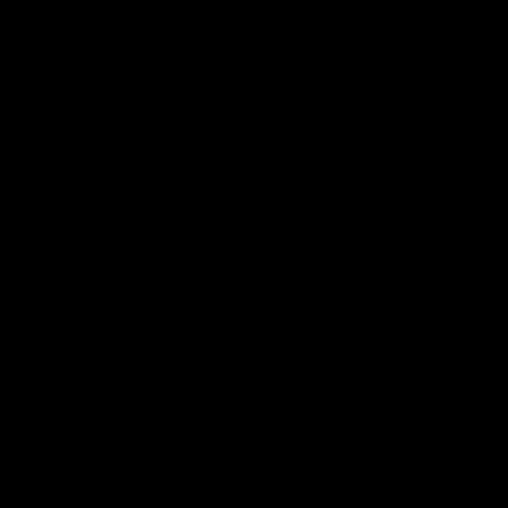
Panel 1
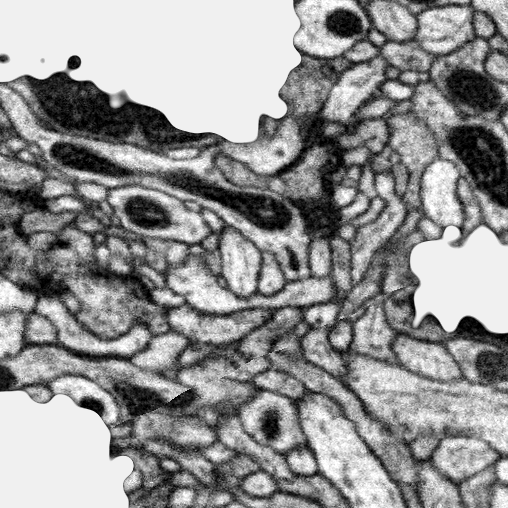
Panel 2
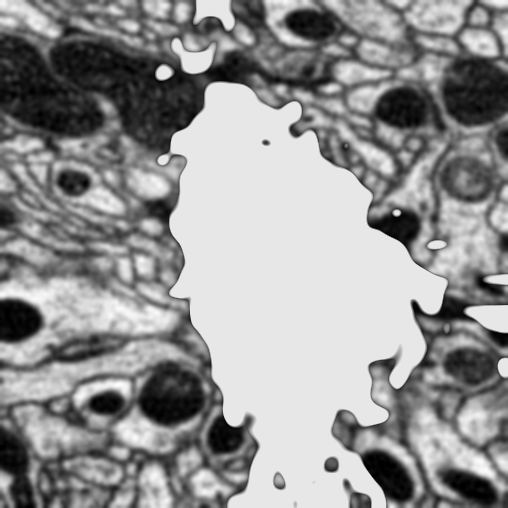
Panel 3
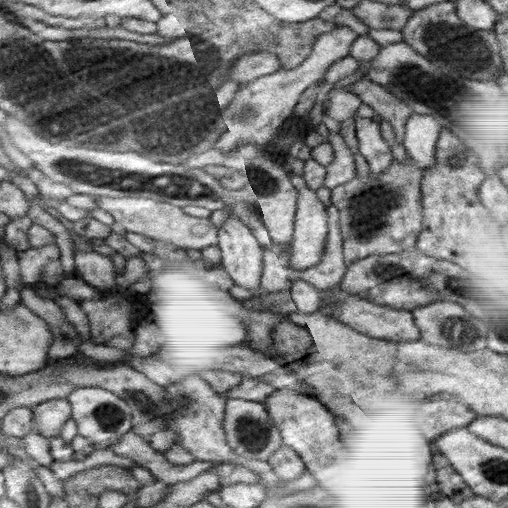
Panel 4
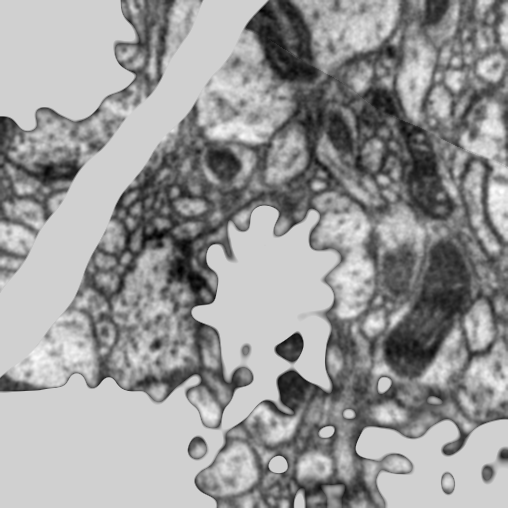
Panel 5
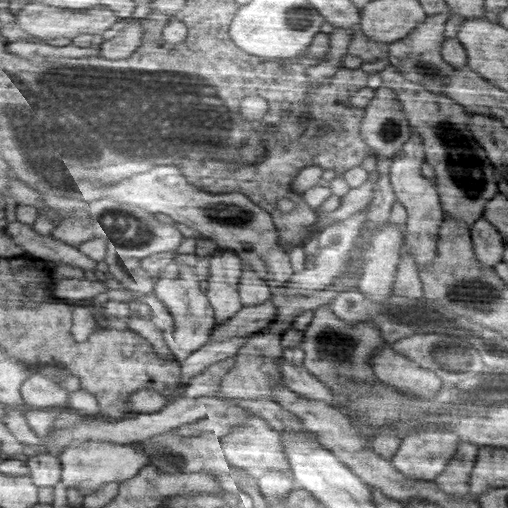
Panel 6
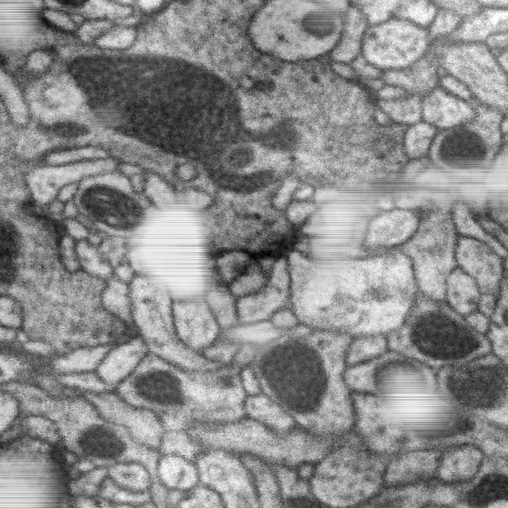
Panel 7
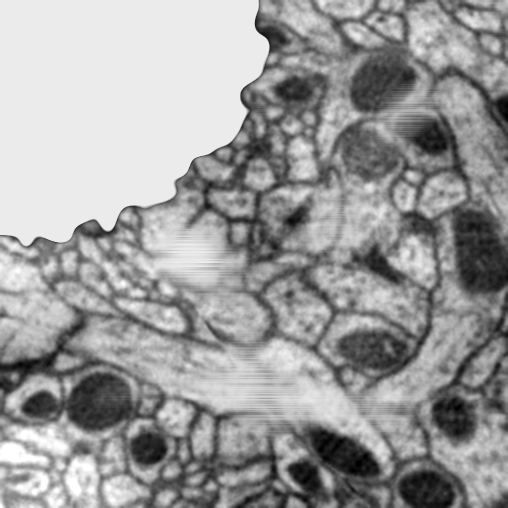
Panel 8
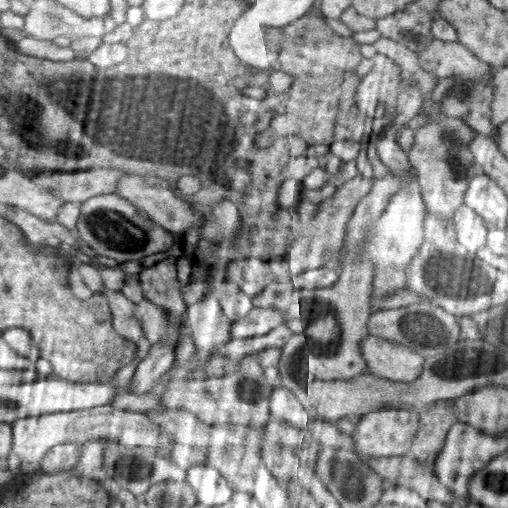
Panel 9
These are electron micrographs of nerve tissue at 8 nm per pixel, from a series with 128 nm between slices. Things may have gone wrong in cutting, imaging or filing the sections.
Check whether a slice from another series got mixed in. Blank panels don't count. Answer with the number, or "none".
5

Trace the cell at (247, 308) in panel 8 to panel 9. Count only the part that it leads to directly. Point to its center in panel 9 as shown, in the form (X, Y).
(393, 362)

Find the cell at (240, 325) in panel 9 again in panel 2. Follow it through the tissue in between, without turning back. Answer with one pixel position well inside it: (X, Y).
(207, 329)

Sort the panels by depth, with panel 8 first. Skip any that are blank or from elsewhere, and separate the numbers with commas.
8, 3, 4, 2, 6, 9, 7

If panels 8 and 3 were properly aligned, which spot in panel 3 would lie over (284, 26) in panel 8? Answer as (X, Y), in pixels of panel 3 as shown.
(377, 44)

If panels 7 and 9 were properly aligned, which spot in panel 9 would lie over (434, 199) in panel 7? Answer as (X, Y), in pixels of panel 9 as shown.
(436, 144)

